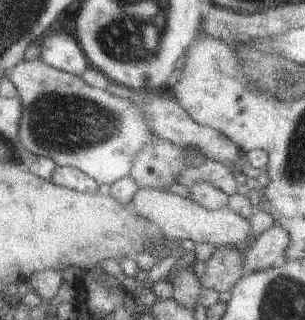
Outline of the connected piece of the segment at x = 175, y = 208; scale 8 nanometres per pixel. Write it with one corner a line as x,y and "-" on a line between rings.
139,188
131,200
132,210
141,214
163,231
168,241
190,239
195,243
210,243
221,249
236,246
241,242
250,242
250,221
231,211
227,206
209,211
197,202
184,197
174,190

